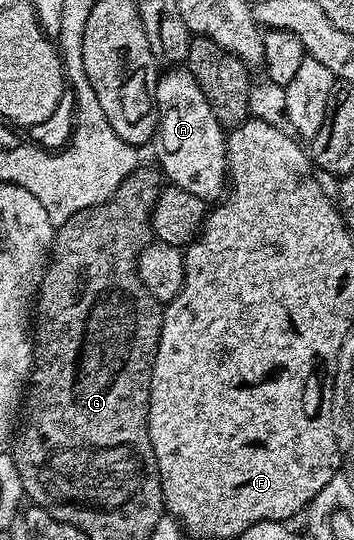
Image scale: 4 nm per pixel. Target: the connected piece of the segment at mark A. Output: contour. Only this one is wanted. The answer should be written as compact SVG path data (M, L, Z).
M169 67L157 79L157 131L153 134L151 150L157 156L164 180L170 186L177 186L183 191L197 195L206 203L217 203L222 200L227 189L227 170L229 160L225 154L226 130L217 121L211 111L211 103L207 103L207 95L195 83L195 75L191 75L188 67Z

